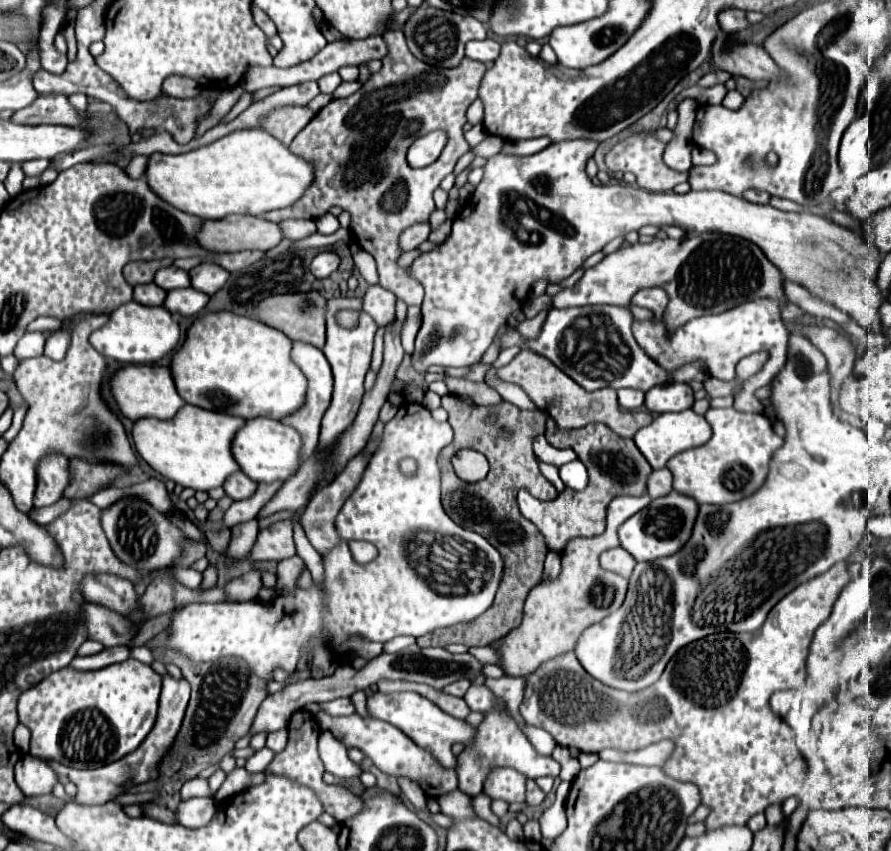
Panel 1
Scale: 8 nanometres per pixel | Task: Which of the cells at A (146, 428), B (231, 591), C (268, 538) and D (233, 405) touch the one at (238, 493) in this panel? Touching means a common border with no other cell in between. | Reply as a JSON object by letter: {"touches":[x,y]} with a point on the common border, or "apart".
{"A":{"touches":[229,476]},"B":"apart","C":"apart","D":"apart"}

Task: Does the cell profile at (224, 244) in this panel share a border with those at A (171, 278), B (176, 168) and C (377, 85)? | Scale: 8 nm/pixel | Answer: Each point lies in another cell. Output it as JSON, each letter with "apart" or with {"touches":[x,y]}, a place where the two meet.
{"A":"apart","B":{"touches":[233,214]},"C":{"touches":[269,220]}}

